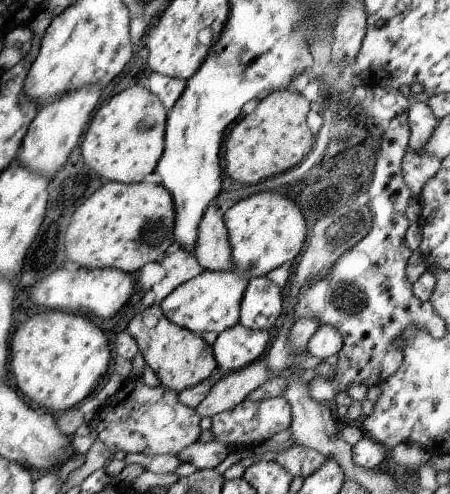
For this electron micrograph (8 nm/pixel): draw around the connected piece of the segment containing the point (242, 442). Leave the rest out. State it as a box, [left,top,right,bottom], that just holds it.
[210,396,291,449]

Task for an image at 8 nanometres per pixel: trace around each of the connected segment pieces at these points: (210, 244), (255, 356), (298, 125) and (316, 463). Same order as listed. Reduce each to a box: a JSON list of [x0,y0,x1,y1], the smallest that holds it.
[[194,202,236,271],[212,324,270,375],[224,90,315,185],[274,446,326,478]]

